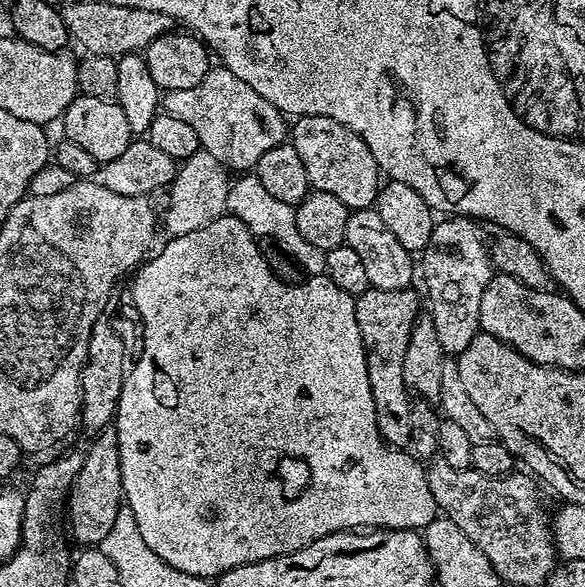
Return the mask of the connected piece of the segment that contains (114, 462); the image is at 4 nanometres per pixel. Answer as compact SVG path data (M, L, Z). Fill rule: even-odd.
M116 428L101 429L90 441L93 442L90 443L89 450L84 450L81 466L69 488L64 512L68 536L72 540L74 537L81 547L97 547L106 538L107 531L114 526L115 517L123 504Z

